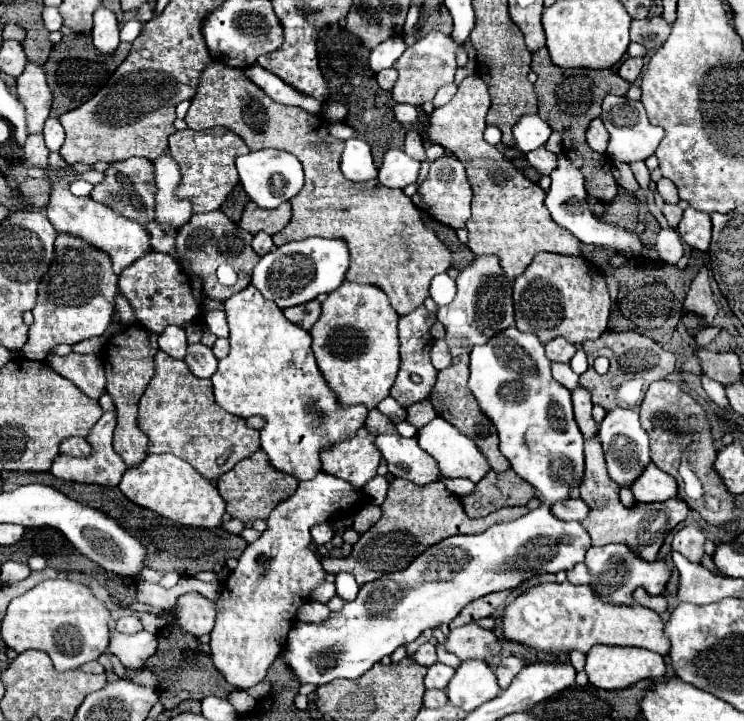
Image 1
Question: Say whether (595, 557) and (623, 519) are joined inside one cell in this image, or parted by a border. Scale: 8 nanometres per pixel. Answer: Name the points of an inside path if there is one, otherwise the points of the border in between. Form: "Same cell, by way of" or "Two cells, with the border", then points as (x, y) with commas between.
Two cells, with the border (591, 545), (598, 547), (599, 545), (611, 543), (624, 543), (630, 545), (630, 548), (633, 548), (634, 552), (639, 553), (644, 559)

